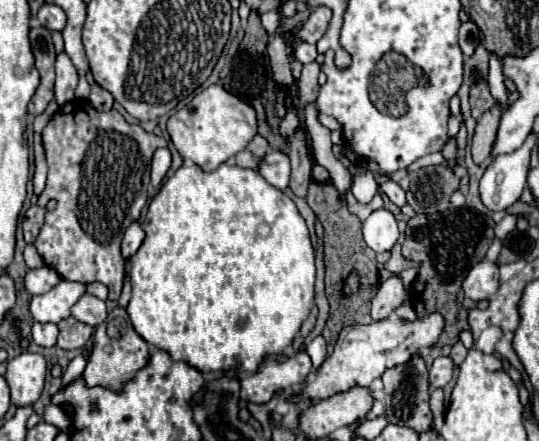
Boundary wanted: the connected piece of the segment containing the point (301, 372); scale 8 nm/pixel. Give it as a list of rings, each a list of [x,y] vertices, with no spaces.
[[[300,350],[296,356],[286,362],[266,362],[256,374],[248,378],[240,378],[242,384],[242,400],[246,402],[268,402],[276,390],[286,390],[298,386],[306,380],[312,370],[310,356]]]

